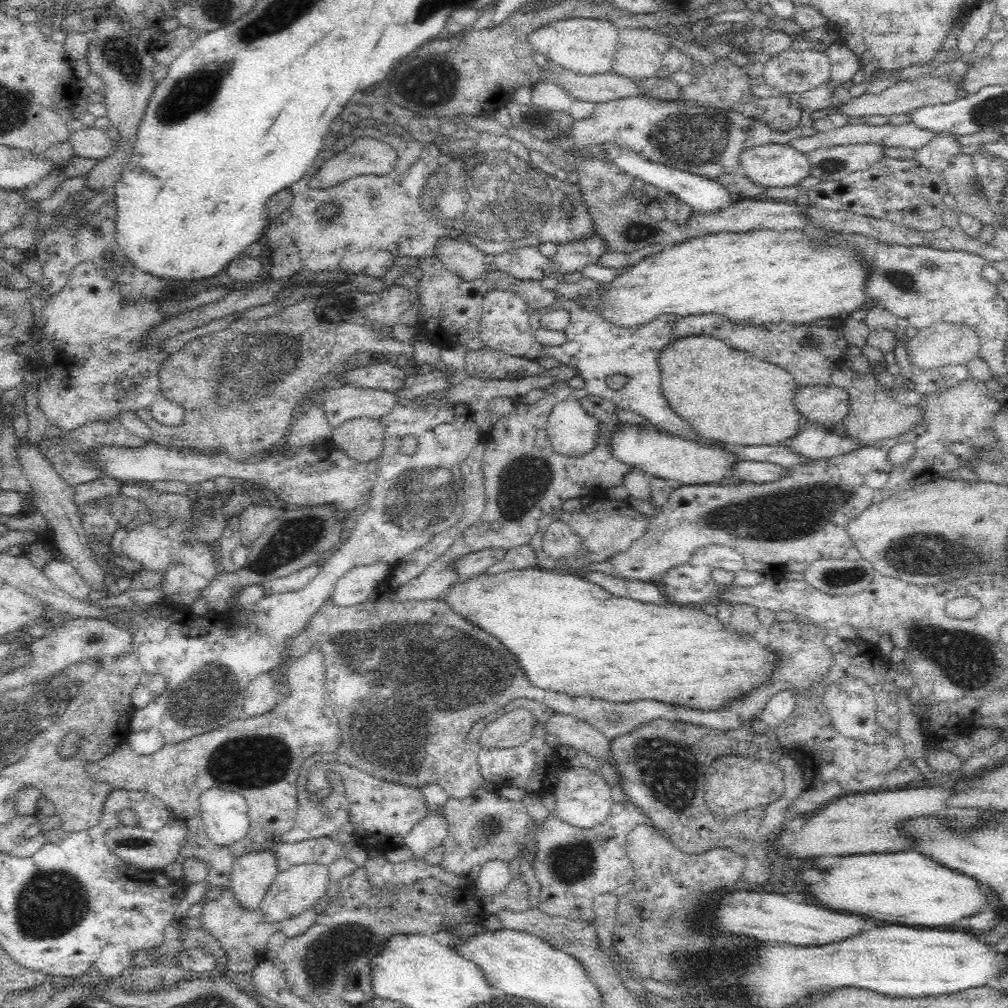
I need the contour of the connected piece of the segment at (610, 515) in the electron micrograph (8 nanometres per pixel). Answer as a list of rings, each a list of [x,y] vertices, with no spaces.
[[[601,501],[594,502],[580,511],[566,509],[560,510],[553,515],[556,519],[564,521],[567,525],[570,525],[575,534],[580,537],[580,543],[582,543],[588,550],[587,554],[578,558],[550,558],[543,552],[541,543],[543,541],[543,533],[537,531],[530,544],[537,556],[536,567],[538,569],[547,568],[547,570],[558,572],[562,572],[562,569],[578,571],[584,569],[584,566],[592,564],[592,562],[604,562],[606,558],[616,554],[616,552],[624,552],[628,550],[634,540],[640,538],[644,534],[649,521],[648,515],[632,509],[632,507],[627,504],[617,505],[611,508],[610,506],[603,504]]]

